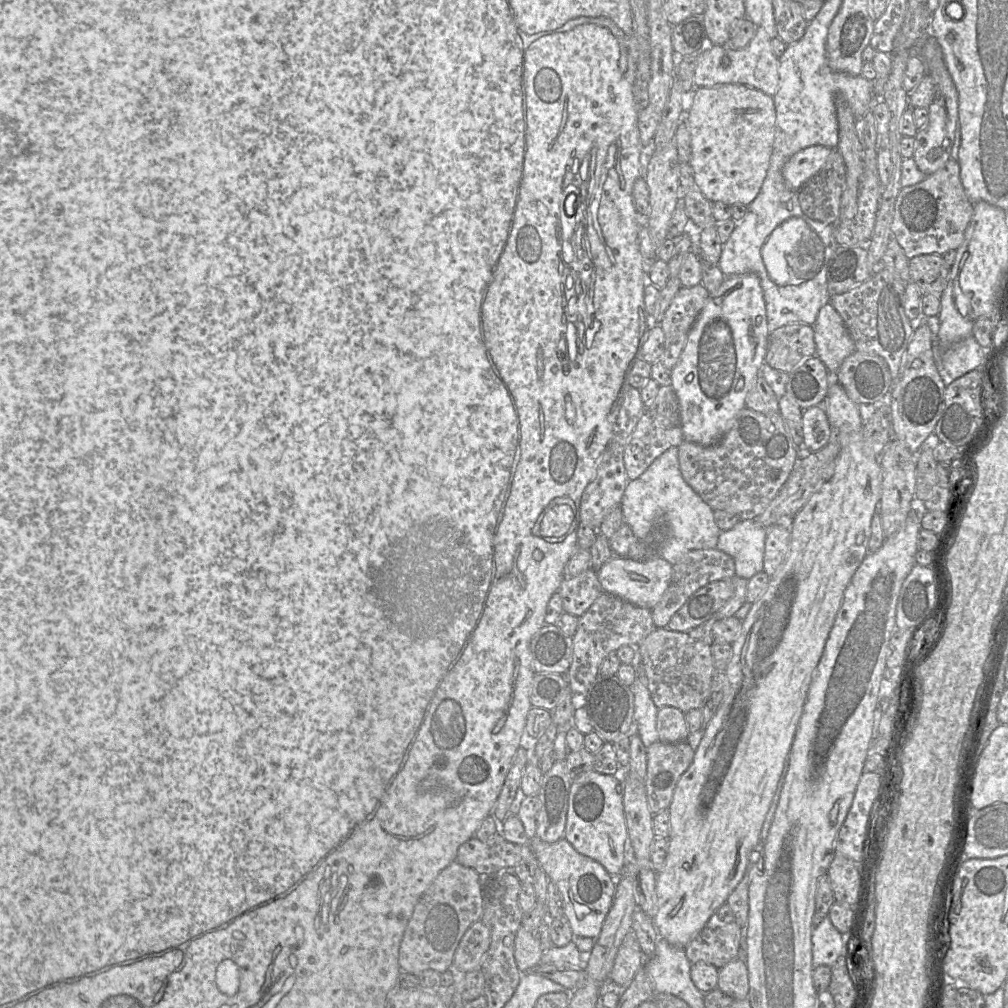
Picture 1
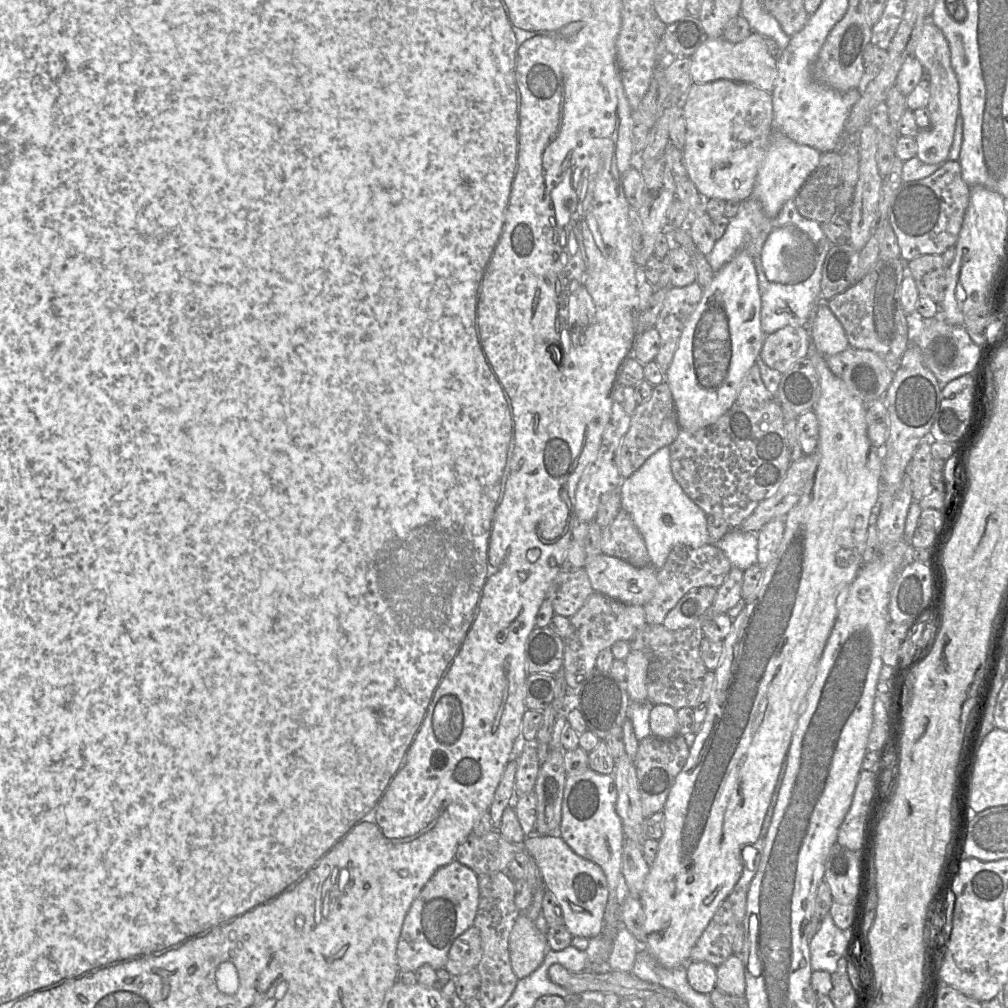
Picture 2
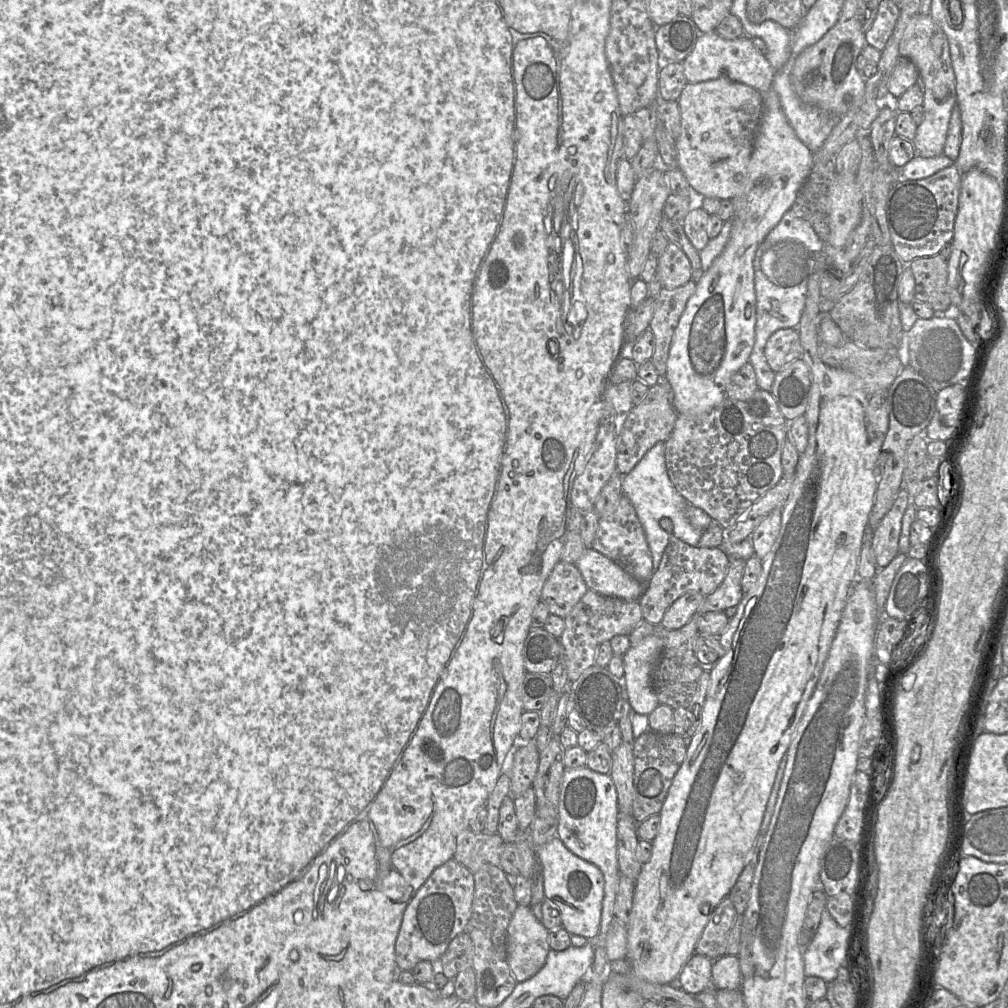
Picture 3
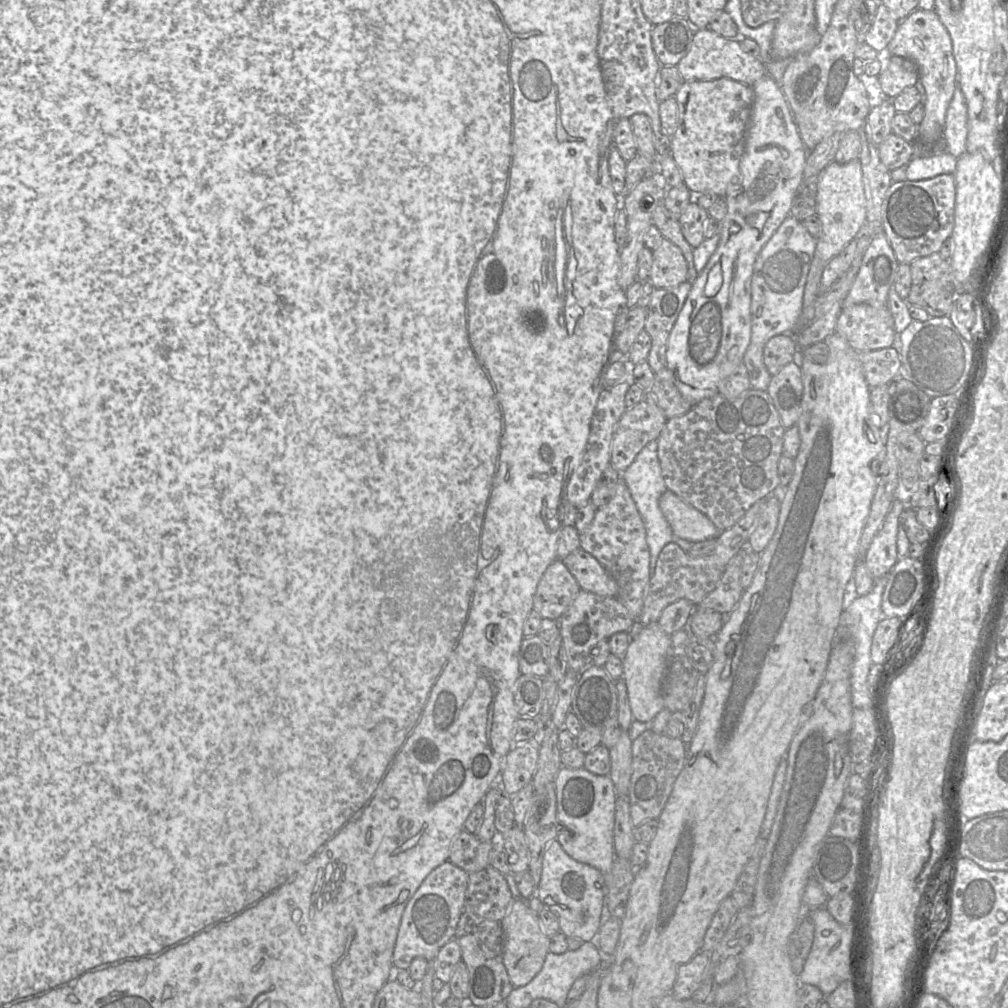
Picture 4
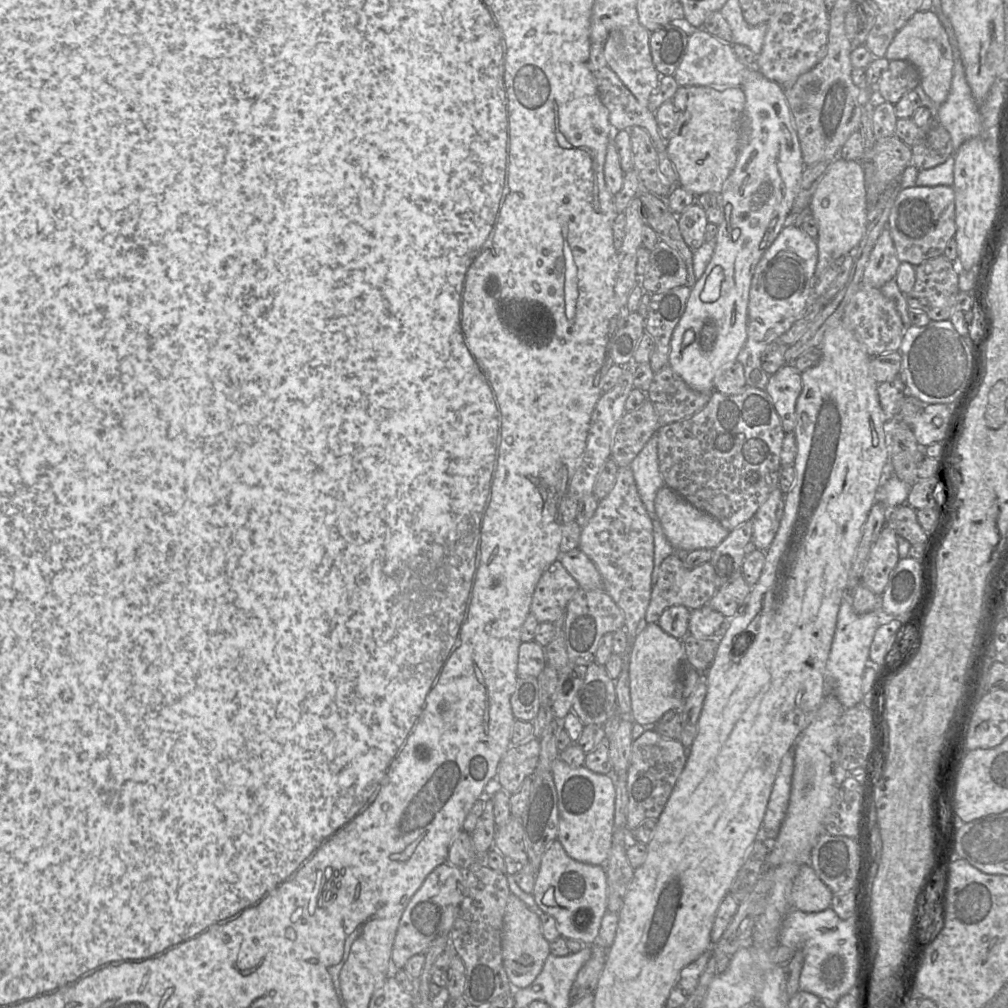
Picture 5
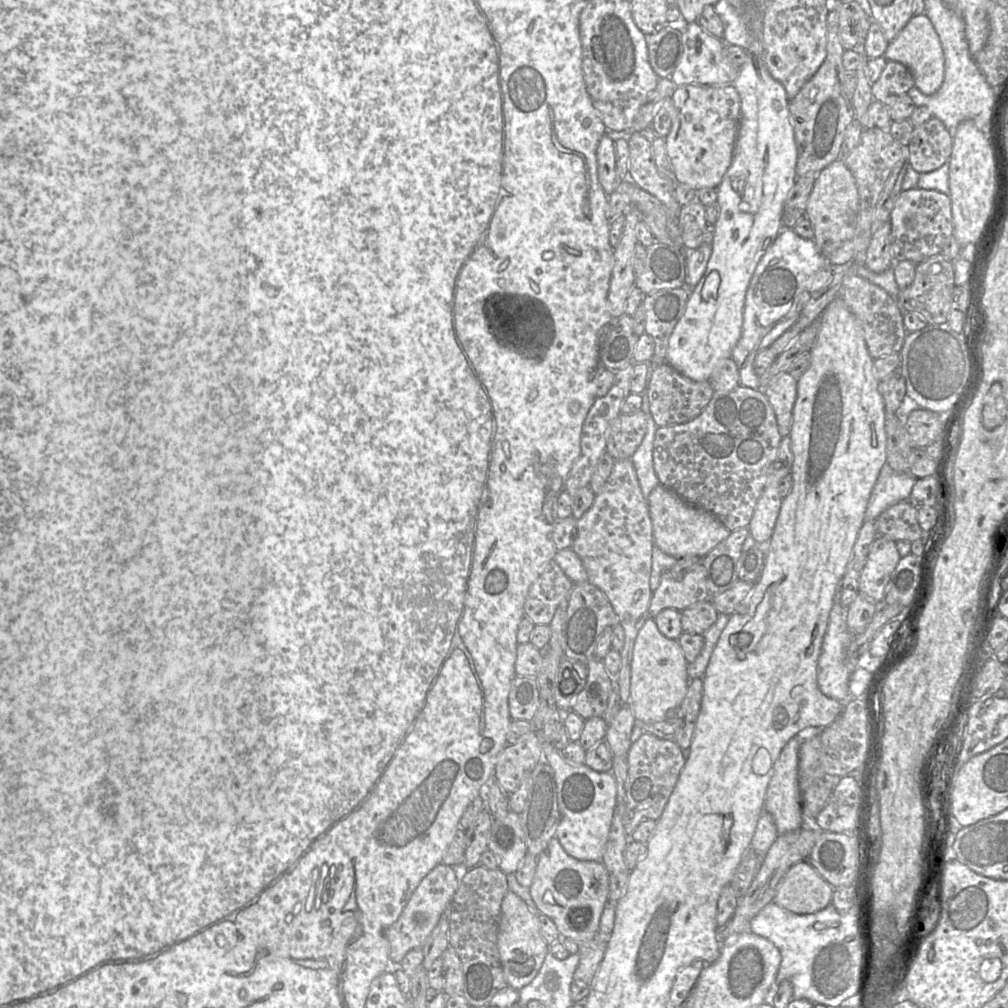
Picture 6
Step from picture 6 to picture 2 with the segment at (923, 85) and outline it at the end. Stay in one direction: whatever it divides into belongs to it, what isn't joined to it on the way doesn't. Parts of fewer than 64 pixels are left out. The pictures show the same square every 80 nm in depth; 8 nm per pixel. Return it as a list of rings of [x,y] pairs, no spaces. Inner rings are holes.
[[[930,20],[923,25],[920,36],[912,47],[912,53],[925,70],[925,77],[930,83],[929,125],[920,129],[915,137],[916,156],[925,164],[945,163],[953,143],[955,125],[959,114],[959,84],[951,66],[949,43],[943,32]]]

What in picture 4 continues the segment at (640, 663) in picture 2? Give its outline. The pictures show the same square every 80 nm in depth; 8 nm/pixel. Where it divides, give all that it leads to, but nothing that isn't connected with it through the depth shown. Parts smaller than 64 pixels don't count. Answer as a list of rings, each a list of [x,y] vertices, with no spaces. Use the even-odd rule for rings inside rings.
[[[658,623],[644,626],[632,639],[622,657],[623,675],[634,720],[650,722],[663,710],[662,686],[670,659],[671,639]]]

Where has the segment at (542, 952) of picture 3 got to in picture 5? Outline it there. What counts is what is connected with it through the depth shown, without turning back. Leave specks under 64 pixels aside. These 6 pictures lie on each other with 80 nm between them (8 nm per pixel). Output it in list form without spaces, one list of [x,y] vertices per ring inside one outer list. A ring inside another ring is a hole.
[[[511,893],[503,918],[502,958],[504,969],[513,988],[525,988],[536,979],[550,954],[549,945],[550,942],[542,933],[539,916]]]

